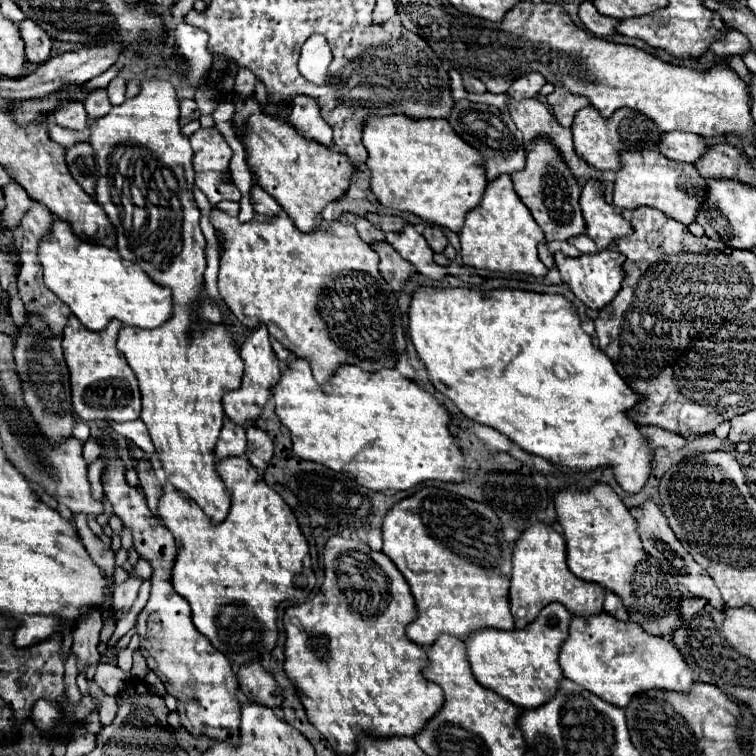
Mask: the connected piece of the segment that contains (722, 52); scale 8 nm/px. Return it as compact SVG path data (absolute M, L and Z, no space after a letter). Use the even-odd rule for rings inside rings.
M729 28L729 32L721 40L713 42L711 50L715 52L715 56L719 56L723 60L727 60L731 56L743 56L749 50L749 40L741 32Z

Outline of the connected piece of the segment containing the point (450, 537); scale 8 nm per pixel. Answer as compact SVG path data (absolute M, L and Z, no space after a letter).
M423 488L411 498L397 502L383 522L383 554L405 576L417 604L417 620L407 626L407 638L417 646L429 648L441 634L469 638L483 628L513 630L513 616L509 610L509 580L513 546L501 534L497 514L485 504L473 502L459 494L441 488Z

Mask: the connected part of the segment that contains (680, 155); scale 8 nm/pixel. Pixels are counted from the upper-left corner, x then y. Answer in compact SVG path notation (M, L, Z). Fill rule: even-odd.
M667 132L659 144L659 152L663 156L687 164L695 164L707 150L707 140L689 132Z

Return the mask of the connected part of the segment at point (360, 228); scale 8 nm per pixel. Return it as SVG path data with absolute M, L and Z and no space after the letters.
M345 214L345 222L347 224L353 224L361 236L363 242L367 244L373 244L373 242L383 242L385 240L385 232L381 232L379 228L375 228L369 220L361 218L361 216L355 216L355 214Z

